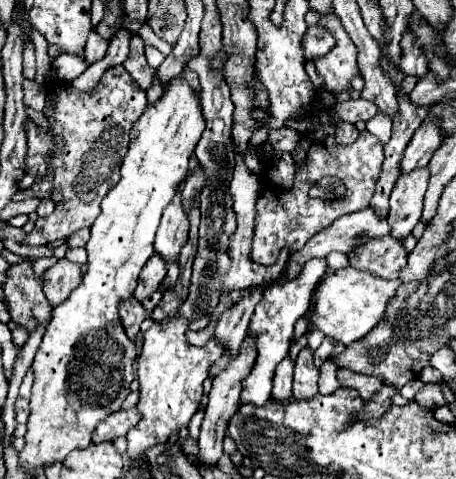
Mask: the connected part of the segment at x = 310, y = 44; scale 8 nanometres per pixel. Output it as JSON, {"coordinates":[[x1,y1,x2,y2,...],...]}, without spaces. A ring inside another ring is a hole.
{"coordinates":[[310,26,302,38,302,50,306,60,322,58,322,54,328,54,332,46,336,44,336,38,324,30,324,26]]}

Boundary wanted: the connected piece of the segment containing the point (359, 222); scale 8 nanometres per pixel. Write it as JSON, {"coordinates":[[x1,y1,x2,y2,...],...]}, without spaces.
{"coordinates":[[364,208,364,210,358,210,358,212,352,212,348,216,340,216,338,220,332,222,332,226,320,230,316,236,312,236,306,246,300,250,300,254,292,254,292,262,290,262,290,270,286,270,286,276,292,278,294,272,300,272,300,268,304,266,304,262,308,262,310,258,326,258,330,252,352,252,358,244,364,244,364,242,370,242,372,238,380,238,380,236,386,236,390,234,390,226,388,226,388,220,386,216,378,216,376,210,372,208]]}

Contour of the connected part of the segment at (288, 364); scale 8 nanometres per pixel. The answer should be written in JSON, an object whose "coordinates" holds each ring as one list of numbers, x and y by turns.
{"coordinates":[[284,358,284,362,280,362,280,366,277,366,272,398,288,400,292,396,292,392,290,392,290,388,292,388,292,370,294,370,292,358]]}

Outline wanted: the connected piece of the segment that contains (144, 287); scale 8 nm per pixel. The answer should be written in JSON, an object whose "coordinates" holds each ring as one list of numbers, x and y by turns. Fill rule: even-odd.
{"coordinates":[[152,254,150,260,144,264,144,268,140,272,134,298,136,300,148,298,160,286,164,276,166,276,166,262,160,258,160,254]]}

